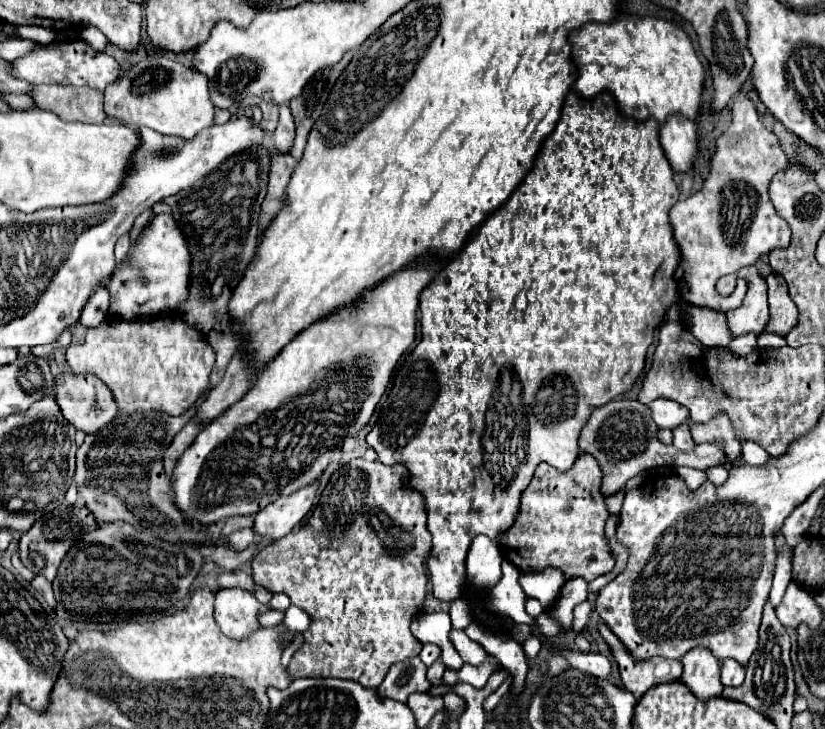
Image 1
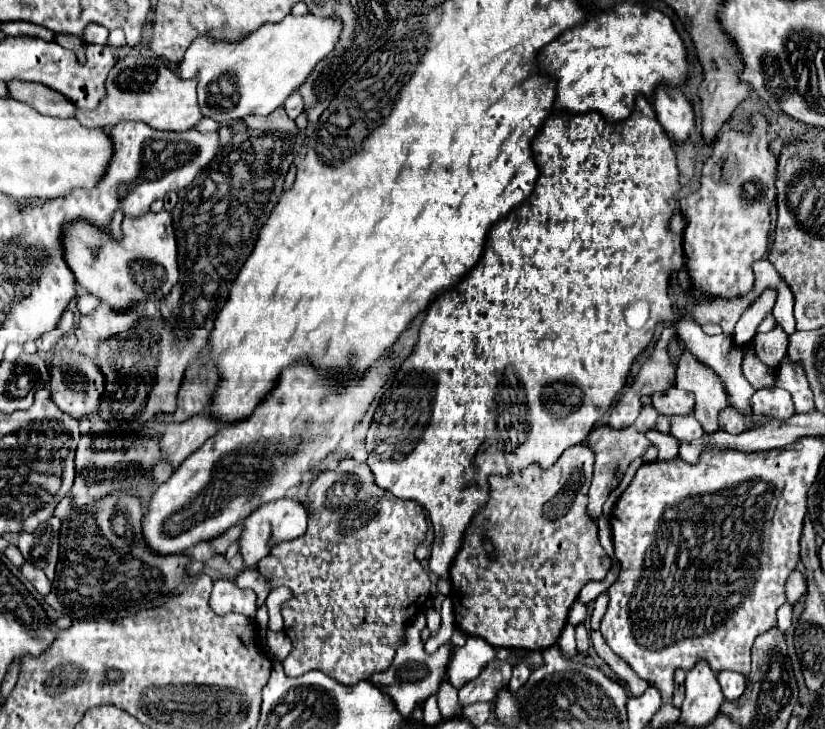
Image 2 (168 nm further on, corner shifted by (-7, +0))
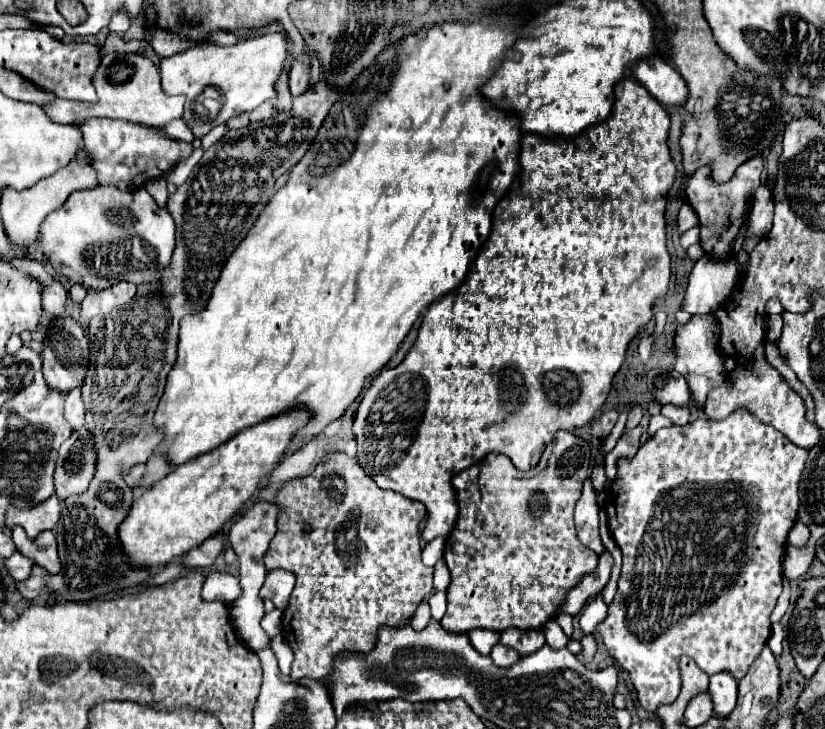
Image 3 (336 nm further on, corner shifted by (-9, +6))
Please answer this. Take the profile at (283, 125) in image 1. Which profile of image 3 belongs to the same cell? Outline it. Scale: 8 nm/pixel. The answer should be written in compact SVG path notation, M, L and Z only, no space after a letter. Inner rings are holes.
M309 57L295 61L291 65L289 71L289 91L293 97L297 97L299 93L303 95L303 91L309 89Z

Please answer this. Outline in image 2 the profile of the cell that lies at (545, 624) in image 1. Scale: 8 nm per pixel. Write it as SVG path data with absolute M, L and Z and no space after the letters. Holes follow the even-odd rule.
M577 625L575 631L577 631L577 653L585 657L589 651L589 631L583 625Z

